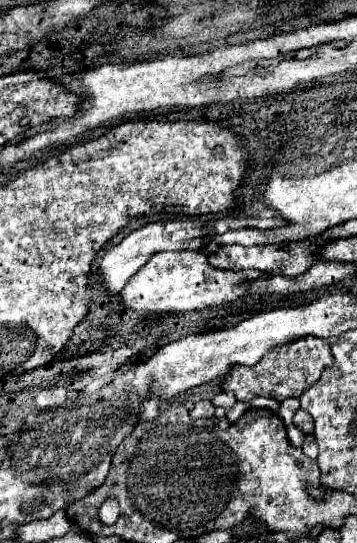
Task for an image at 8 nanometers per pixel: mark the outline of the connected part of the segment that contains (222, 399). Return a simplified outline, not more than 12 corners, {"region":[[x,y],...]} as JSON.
{"region":[[229,392],[213,396],[211,402],[215,406],[223,406],[231,410],[237,402],[233,394]]}

